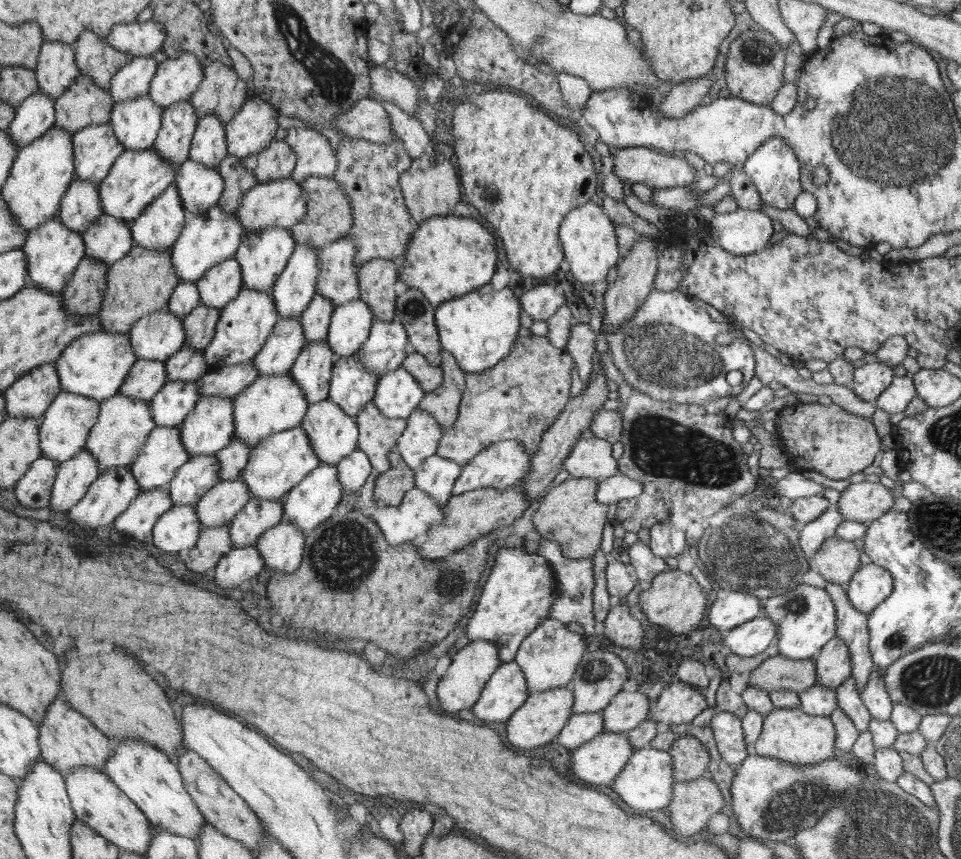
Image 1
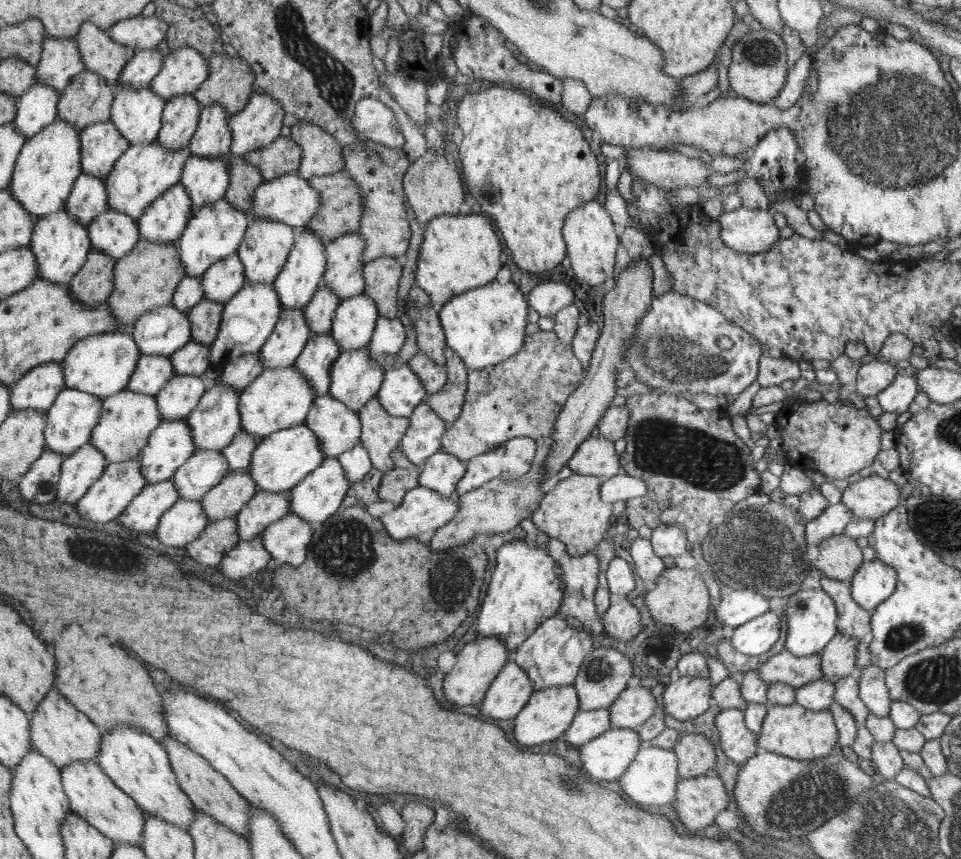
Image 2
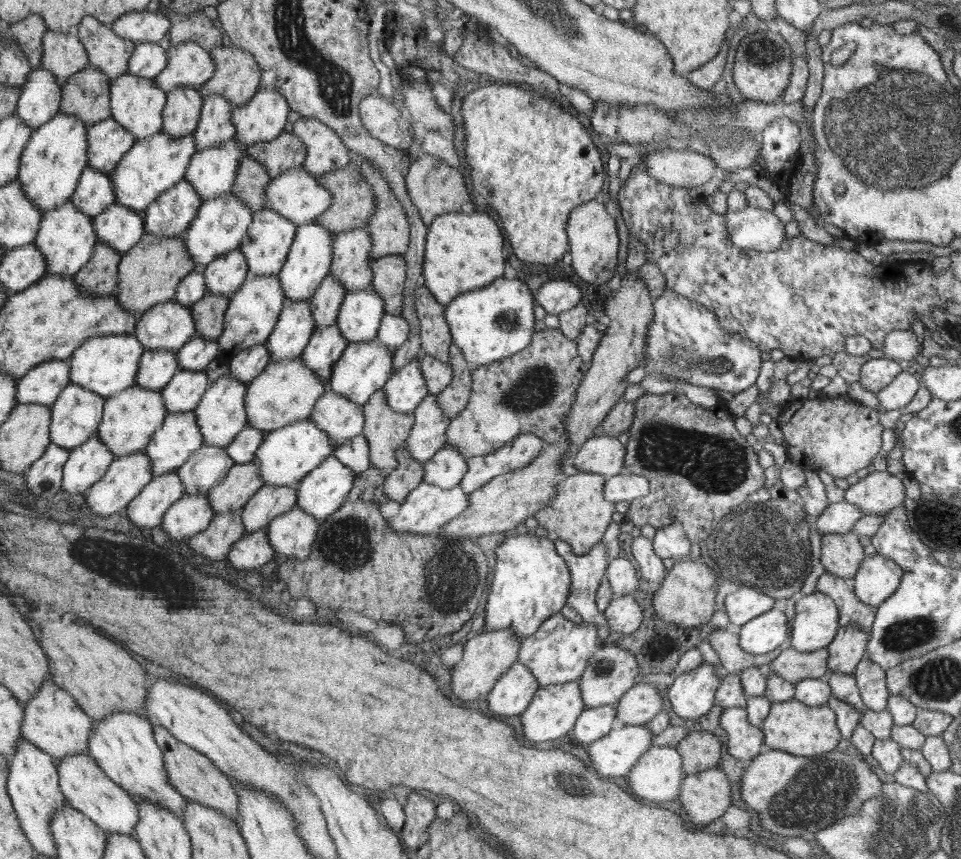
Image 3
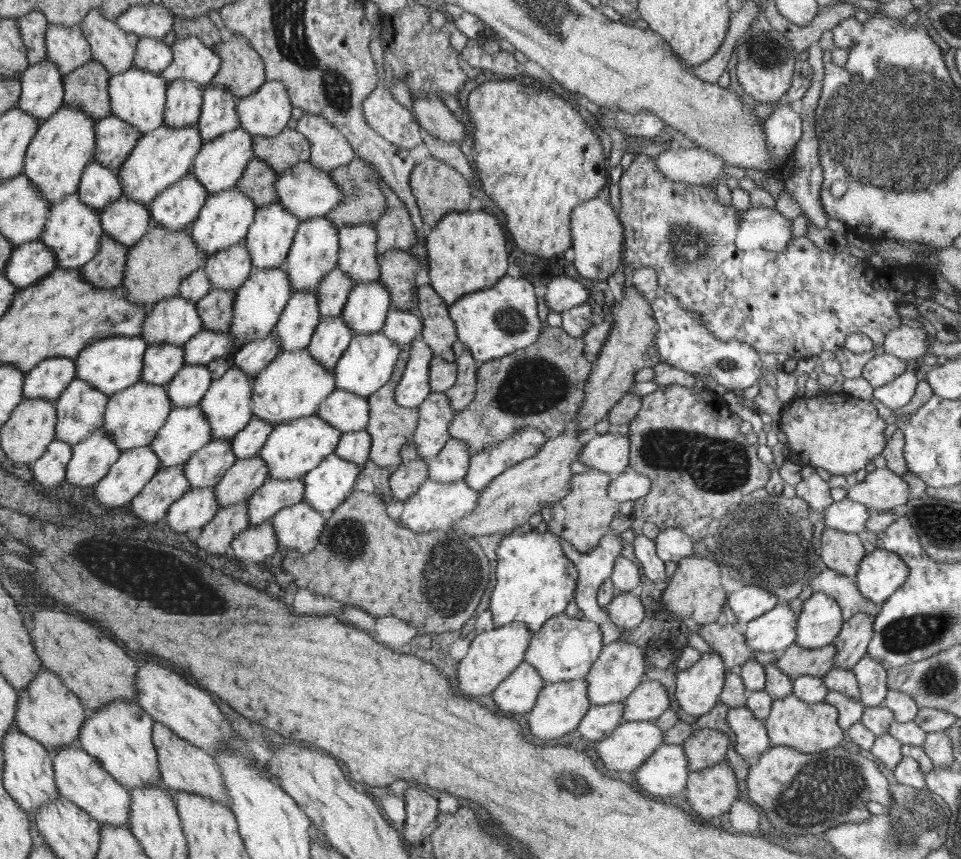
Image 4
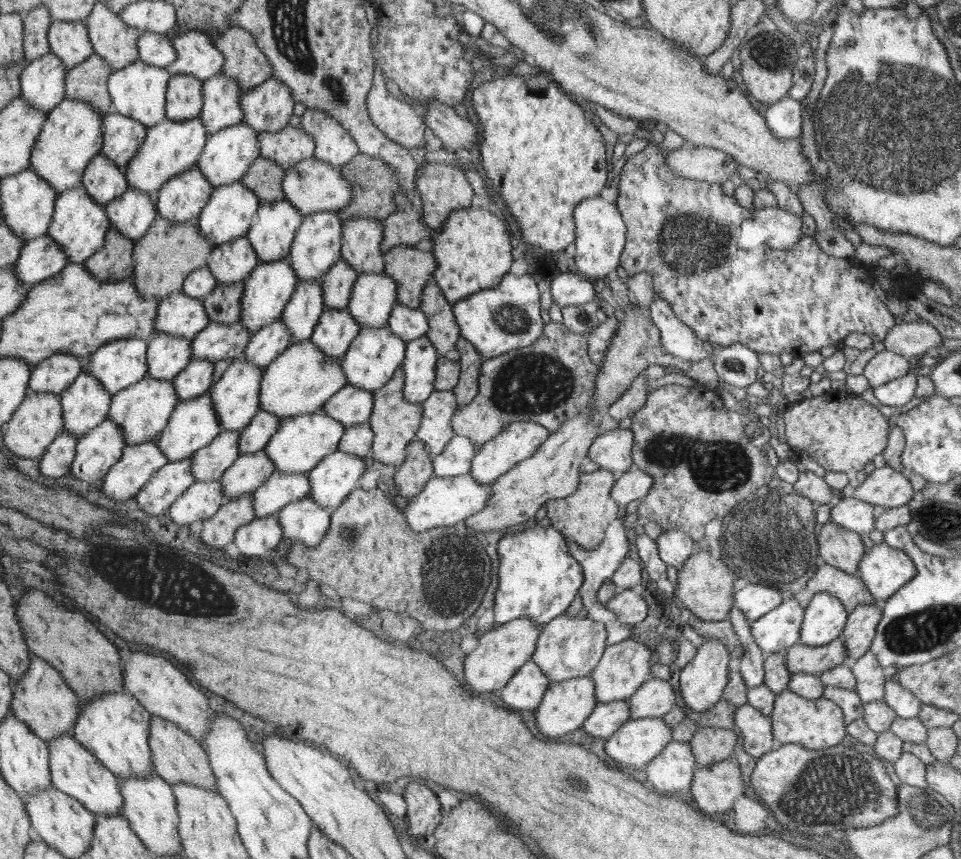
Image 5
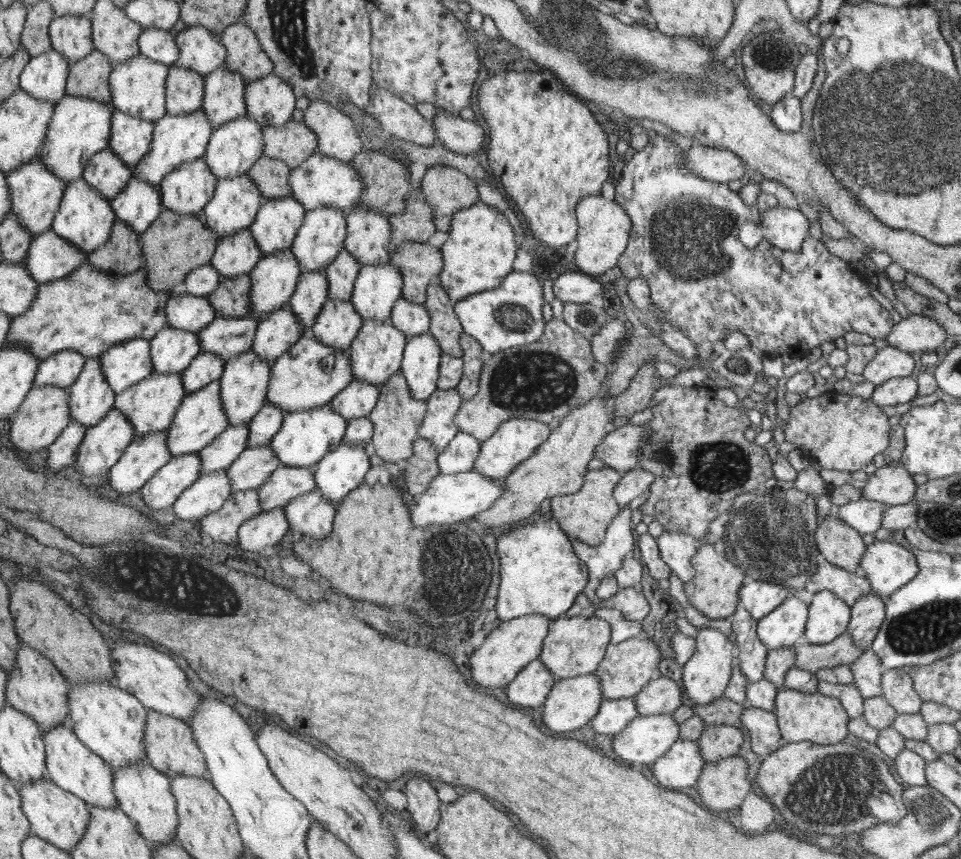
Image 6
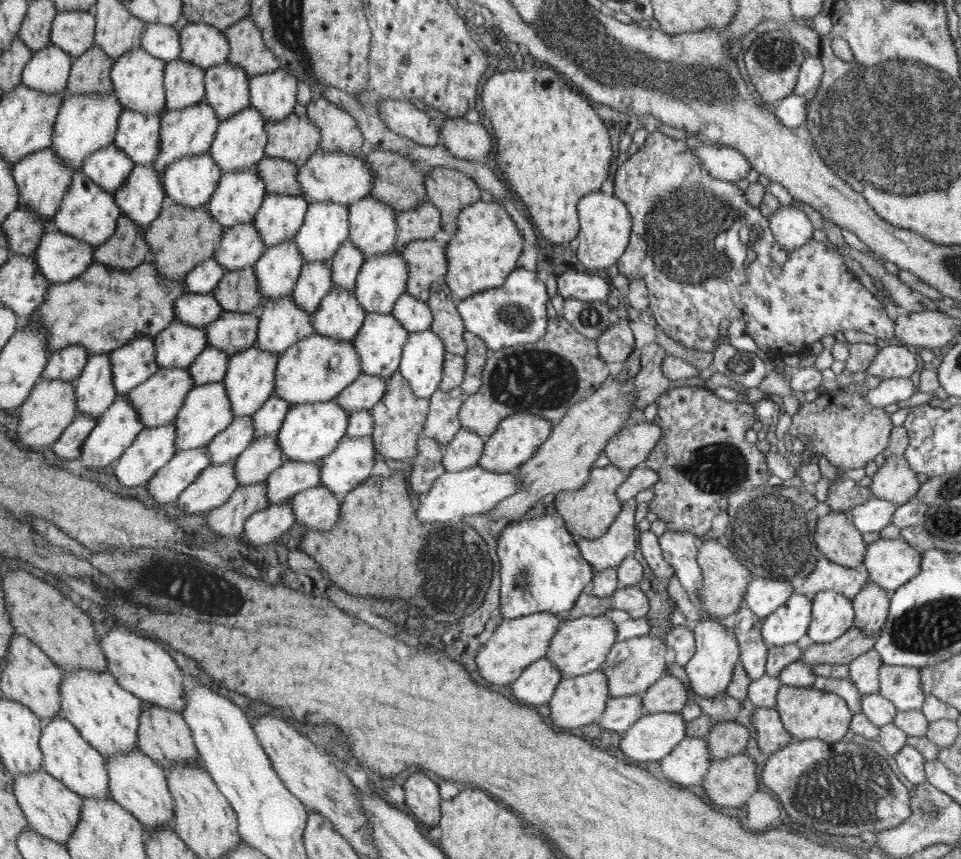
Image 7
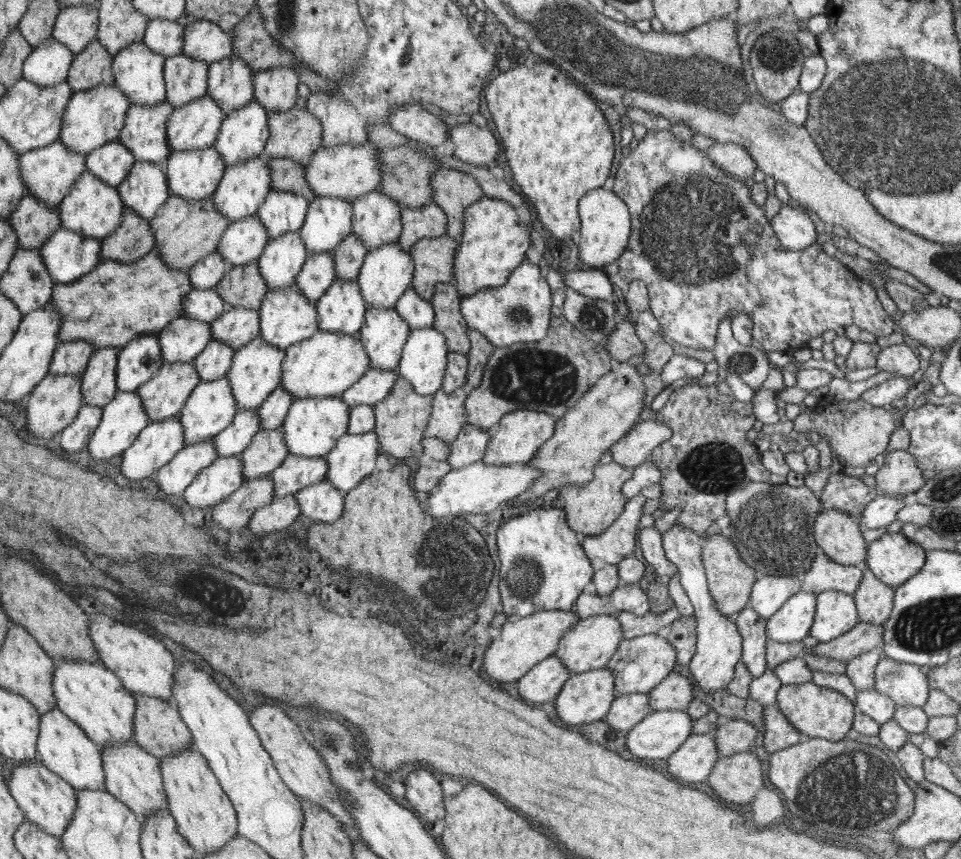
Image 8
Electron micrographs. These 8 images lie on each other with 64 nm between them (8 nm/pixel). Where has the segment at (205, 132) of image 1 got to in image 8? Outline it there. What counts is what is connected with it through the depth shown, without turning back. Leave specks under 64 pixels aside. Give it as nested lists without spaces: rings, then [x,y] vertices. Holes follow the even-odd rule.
[[[232,54],[224,61],[209,63],[208,93],[227,115],[254,99],[253,76],[247,62]]]

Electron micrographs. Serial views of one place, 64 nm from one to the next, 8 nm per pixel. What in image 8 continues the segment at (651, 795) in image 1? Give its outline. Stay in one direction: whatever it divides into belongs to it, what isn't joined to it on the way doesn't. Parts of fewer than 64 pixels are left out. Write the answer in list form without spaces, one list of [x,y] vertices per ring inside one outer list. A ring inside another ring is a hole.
[[[710,732],[703,735],[692,734],[666,761],[668,772],[674,780],[684,785],[695,783],[699,786],[706,783],[720,757],[714,732]]]

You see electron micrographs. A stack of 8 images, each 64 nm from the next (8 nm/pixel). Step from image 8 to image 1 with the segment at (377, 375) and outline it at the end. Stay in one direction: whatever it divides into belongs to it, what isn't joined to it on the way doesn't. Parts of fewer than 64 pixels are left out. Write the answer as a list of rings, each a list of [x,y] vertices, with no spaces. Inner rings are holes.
[[[330,399],[309,405],[301,427],[322,463],[337,465],[358,449],[360,427],[356,418]]]

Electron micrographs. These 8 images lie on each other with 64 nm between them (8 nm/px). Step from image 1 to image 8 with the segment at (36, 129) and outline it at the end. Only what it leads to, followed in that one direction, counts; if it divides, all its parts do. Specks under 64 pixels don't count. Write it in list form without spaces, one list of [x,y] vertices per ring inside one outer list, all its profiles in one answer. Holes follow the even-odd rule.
[[[50,38],[50,41],[33,48],[33,53],[24,64],[24,79],[32,82],[36,88],[60,86],[62,82],[68,80],[69,70],[75,60],[76,56],[68,47],[64,46],[62,42],[56,42],[54,38]]]

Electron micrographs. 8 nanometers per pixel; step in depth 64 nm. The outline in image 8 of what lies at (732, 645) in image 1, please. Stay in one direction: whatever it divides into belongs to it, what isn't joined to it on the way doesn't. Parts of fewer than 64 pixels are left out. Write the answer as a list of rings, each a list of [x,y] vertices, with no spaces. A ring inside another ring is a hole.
[[[800,590],[767,619],[766,636],[776,642],[802,641],[814,622],[817,594]]]

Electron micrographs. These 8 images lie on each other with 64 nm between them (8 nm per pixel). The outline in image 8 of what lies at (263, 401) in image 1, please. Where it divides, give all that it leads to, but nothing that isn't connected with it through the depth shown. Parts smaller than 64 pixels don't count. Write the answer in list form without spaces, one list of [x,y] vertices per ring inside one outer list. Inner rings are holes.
[[[320,328],[312,337],[285,349],[281,385],[292,395],[293,400],[340,397],[365,376],[370,369],[369,364],[369,354],[358,335],[328,332]]]

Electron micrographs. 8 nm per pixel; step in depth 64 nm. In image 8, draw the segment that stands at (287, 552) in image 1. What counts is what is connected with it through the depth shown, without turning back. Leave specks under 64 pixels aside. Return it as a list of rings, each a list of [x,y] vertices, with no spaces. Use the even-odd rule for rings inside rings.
[[[326,478],[296,494],[300,514],[314,524],[332,524],[342,515],[344,498]]]

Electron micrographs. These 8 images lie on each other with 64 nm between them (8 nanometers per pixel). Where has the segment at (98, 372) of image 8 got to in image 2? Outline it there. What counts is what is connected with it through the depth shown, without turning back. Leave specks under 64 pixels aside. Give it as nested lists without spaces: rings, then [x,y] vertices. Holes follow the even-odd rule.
[[[64,387],[58,393],[57,400],[46,411],[45,446],[48,451],[63,454],[64,458],[77,452],[81,446],[88,445],[93,437],[93,430],[101,420],[104,402],[93,394],[74,388]]]

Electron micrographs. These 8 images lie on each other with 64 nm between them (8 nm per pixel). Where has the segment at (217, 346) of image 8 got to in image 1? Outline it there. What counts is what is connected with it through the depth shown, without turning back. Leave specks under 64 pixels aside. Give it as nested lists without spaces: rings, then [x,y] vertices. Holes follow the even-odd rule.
[[[168,381],[152,398],[157,427],[178,427],[197,406],[201,394],[197,381]]]

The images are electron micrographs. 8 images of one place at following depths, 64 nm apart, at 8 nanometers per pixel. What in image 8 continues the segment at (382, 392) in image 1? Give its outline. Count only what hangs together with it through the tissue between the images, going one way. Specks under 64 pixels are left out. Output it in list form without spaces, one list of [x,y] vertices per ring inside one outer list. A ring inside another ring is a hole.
[[[434,327],[412,329],[396,371],[409,379],[418,394],[433,395],[444,384],[448,356],[448,339],[441,331]]]

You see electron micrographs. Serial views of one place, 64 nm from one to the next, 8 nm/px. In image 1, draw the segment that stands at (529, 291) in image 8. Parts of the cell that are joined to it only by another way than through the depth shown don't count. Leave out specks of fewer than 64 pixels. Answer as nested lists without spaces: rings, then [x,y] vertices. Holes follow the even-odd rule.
[[[491,284],[474,289],[464,297],[444,302],[436,310],[441,346],[457,358],[466,374],[490,369],[508,357],[513,345],[517,344],[522,309],[510,287],[496,290]]]

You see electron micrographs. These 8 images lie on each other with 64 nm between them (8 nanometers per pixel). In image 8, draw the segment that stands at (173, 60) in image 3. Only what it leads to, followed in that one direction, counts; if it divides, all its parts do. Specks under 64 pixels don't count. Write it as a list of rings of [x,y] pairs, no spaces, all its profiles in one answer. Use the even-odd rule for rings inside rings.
[[[201,20],[184,28],[183,54],[207,63],[224,61],[233,54],[233,36],[216,23]]]

